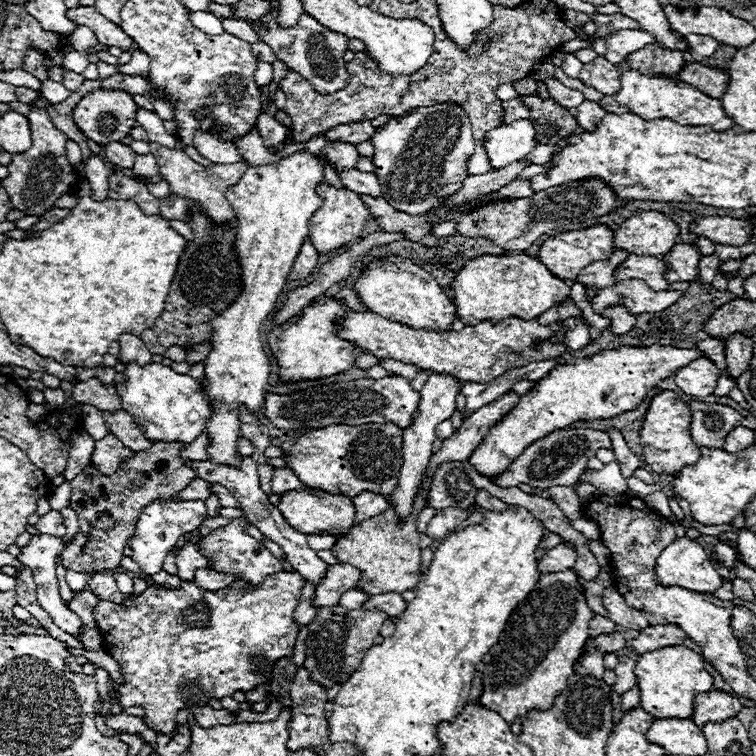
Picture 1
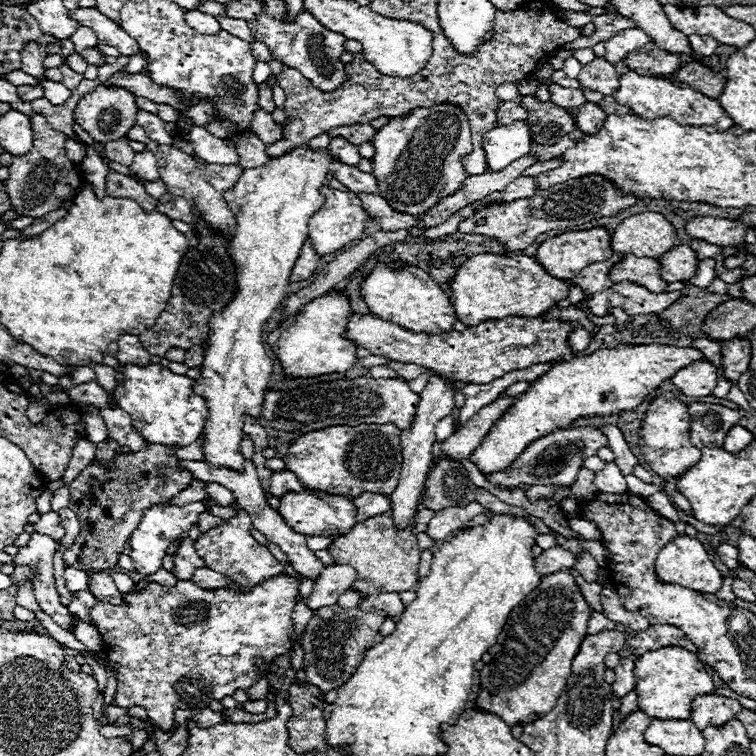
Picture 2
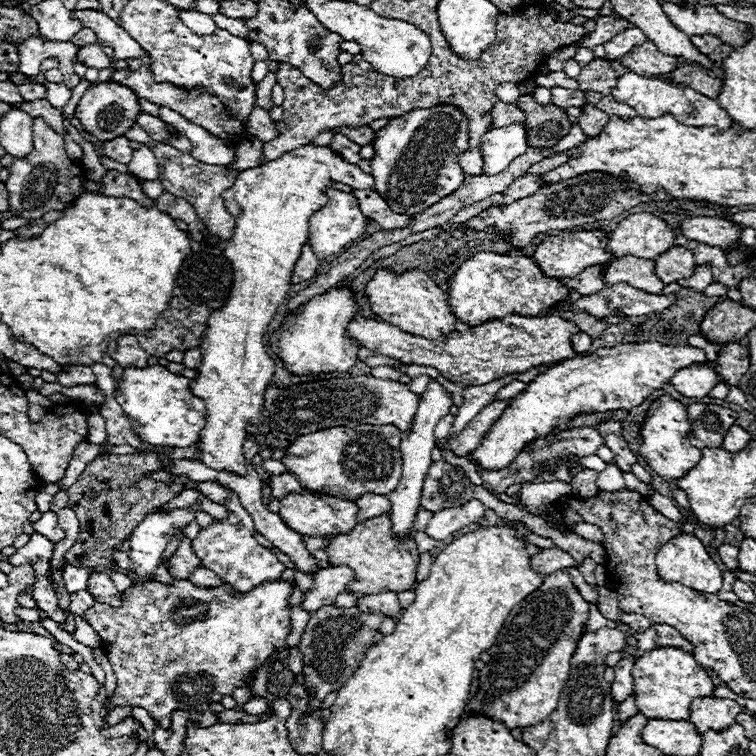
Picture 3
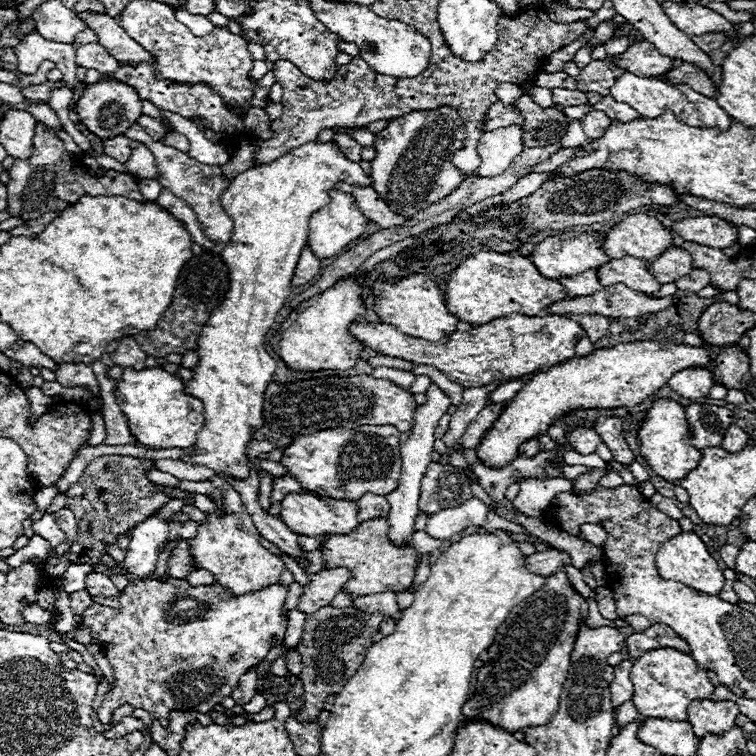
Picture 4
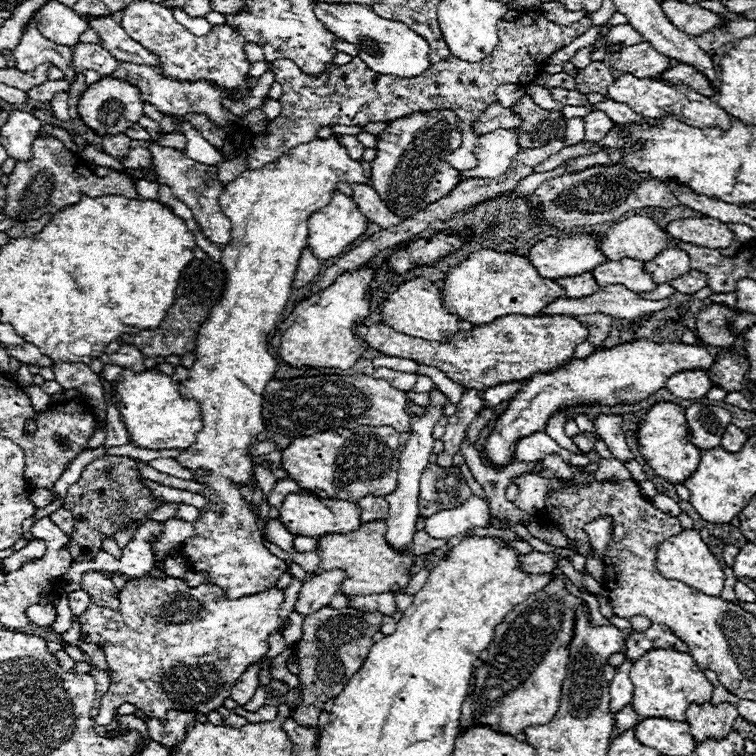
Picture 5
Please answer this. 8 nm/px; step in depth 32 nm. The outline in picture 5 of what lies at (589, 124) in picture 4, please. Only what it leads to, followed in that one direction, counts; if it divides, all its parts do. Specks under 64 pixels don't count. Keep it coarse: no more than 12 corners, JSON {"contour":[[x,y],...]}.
{"contour":[[600,110],[590,112],[586,122],[586,140],[598,142],[614,128]]}

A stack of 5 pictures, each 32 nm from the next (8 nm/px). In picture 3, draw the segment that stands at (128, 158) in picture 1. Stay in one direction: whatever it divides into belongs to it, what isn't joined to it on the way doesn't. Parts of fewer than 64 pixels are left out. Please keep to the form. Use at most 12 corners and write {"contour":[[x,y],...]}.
{"contour":[[126,136],[104,142],[102,150],[120,164],[132,160]]}

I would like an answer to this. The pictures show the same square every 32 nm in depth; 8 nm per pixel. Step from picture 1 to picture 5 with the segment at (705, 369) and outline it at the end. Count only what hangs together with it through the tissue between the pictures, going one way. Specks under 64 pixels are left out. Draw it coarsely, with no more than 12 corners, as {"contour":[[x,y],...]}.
{"contour":[[680,372],[666,388],[682,400],[702,398],[712,388],[706,372]]}

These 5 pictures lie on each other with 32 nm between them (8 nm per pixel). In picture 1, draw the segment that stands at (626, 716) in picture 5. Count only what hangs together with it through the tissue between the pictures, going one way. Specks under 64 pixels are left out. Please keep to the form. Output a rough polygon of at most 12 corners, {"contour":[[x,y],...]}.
{"contour":[[628,690],[622,694],[622,712],[630,712],[638,706],[640,692]]}

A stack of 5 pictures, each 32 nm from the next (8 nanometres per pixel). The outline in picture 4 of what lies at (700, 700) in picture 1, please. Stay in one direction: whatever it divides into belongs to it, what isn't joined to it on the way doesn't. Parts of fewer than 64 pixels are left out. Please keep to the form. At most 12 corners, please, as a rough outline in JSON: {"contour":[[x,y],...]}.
{"contour":[[692,702],[686,714],[696,738],[722,736],[740,710],[734,702]]}

